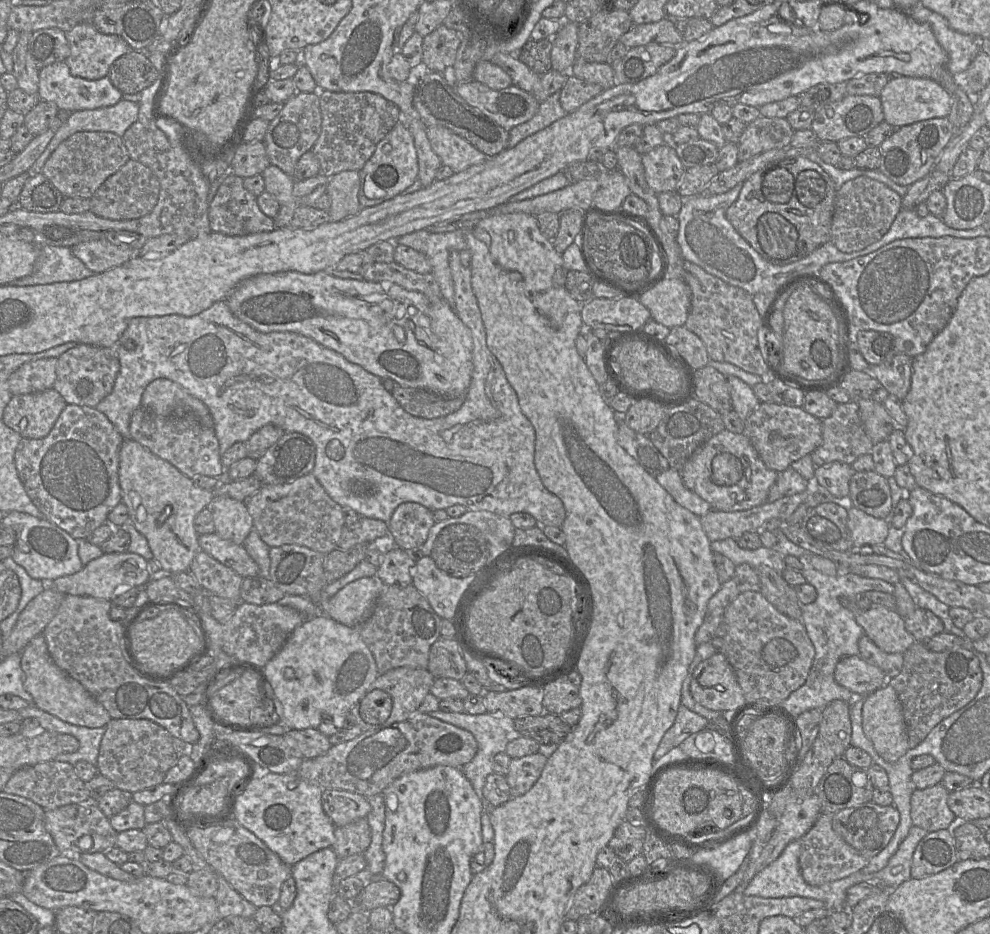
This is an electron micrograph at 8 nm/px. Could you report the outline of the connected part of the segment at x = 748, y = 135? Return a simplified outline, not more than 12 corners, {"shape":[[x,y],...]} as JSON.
{"shape":[[760,116],[746,125],[738,162],[791,146],[786,118]]}

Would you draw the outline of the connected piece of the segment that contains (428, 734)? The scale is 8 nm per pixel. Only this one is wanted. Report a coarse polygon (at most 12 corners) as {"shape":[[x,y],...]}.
{"shape":[[417,712],[304,759],[296,775],[370,797],[461,768],[478,743]]}

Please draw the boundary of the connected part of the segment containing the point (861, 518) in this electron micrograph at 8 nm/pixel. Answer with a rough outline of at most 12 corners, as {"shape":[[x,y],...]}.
{"shape":[[848,506],[853,547],[881,545],[887,519]]}

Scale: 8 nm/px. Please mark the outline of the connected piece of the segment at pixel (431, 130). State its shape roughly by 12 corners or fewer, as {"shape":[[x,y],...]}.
{"shape":[[427,127],[431,147],[454,173],[489,158],[446,127]]}

